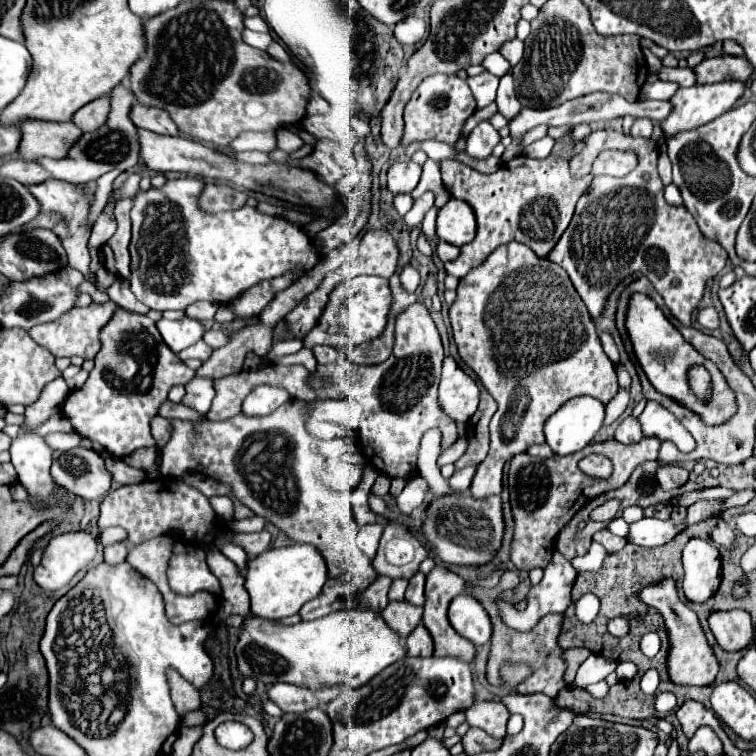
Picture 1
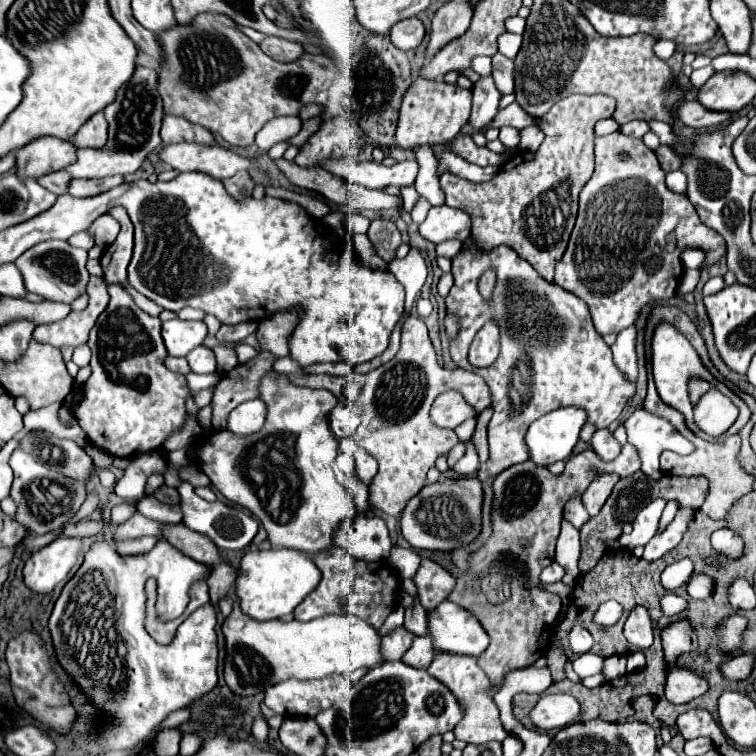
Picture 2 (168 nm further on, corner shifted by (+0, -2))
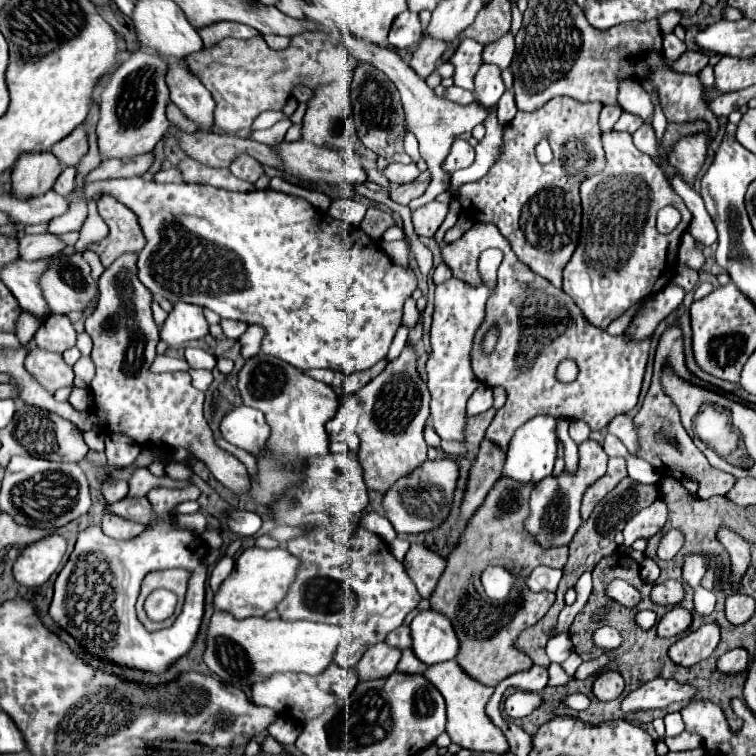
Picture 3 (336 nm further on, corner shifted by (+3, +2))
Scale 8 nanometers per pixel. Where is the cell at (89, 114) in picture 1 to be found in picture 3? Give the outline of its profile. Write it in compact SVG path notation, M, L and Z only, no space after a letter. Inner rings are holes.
M82 125L76 127L66 139L56 143L52 147L52 151L54 151L54 155L64 165L76 165L76 163L80 163L80 159L88 153L88 133L86 133L86 129Z

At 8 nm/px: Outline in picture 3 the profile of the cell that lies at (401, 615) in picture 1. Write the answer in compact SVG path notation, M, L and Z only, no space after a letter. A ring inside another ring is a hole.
M376 643L368 647L362 659L356 665L356 673L360 679L378 679L382 675L390 675L400 661L400 649L388 643Z

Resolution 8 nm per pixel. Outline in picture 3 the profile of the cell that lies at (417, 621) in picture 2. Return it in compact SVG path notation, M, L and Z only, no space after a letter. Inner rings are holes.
M402 623L400 627L396 627L396 631L388 633L386 637L386 643L392 643L392 647L398 647L398 649L406 649L412 645L412 635L410 635L410 625Z

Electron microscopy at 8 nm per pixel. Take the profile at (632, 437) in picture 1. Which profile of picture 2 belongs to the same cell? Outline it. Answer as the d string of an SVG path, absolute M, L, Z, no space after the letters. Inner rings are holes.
M597 429L589 443L591 443L591 451L597 453L603 461L613 461L621 453L619 443L615 441L615 437L609 429Z

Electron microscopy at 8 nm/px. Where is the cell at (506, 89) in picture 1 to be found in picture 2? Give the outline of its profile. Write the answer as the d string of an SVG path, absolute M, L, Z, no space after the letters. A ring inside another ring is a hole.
M501 53L493 57L493 79L503 95L513 93L513 61Z

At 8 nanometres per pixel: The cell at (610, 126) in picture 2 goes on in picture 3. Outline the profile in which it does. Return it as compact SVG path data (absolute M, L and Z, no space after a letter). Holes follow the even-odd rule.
M606 105L600 113L600 129L602 131L610 131L614 127L614 123L618 121L622 109L618 105Z

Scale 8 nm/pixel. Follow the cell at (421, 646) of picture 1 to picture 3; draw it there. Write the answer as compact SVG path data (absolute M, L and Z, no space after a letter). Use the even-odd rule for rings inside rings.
M412 647L402 651L402 659L398 663L398 671L402 671L402 673L424 673L426 667L428 665L424 665L424 663L420 663L420 659L416 659Z

